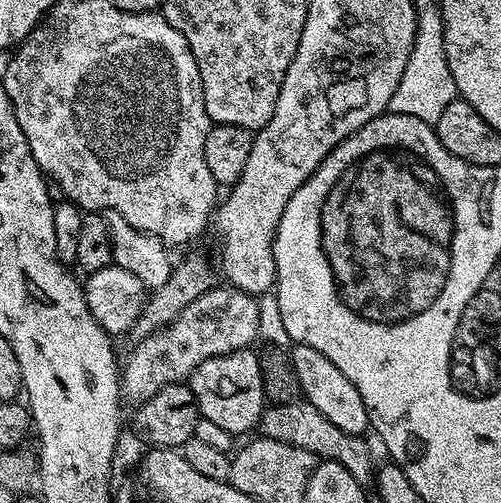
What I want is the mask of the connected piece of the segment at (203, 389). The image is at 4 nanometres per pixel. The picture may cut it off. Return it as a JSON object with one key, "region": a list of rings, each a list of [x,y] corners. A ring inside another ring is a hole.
{"region":[[[251,348],[239,349],[221,357],[206,359],[186,382],[198,403],[200,416],[233,435],[255,430],[266,408],[260,359],[252,352]]]}

